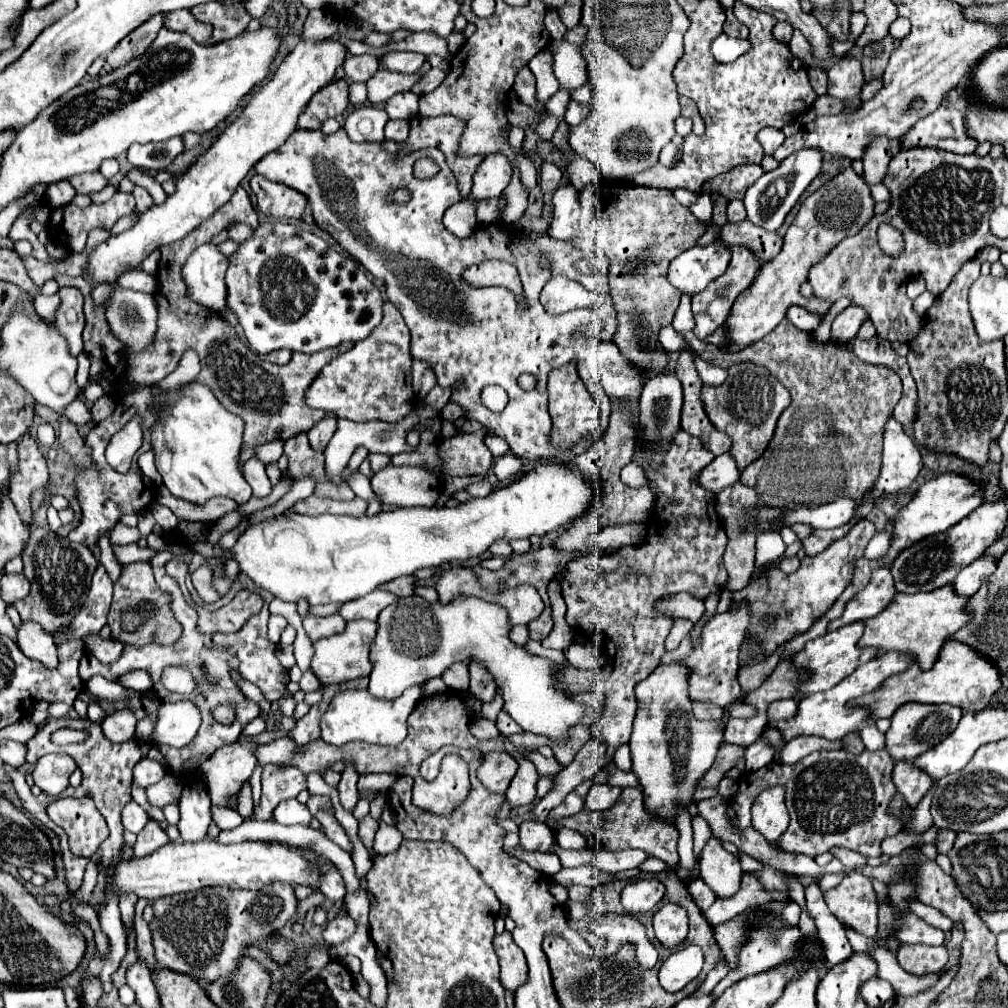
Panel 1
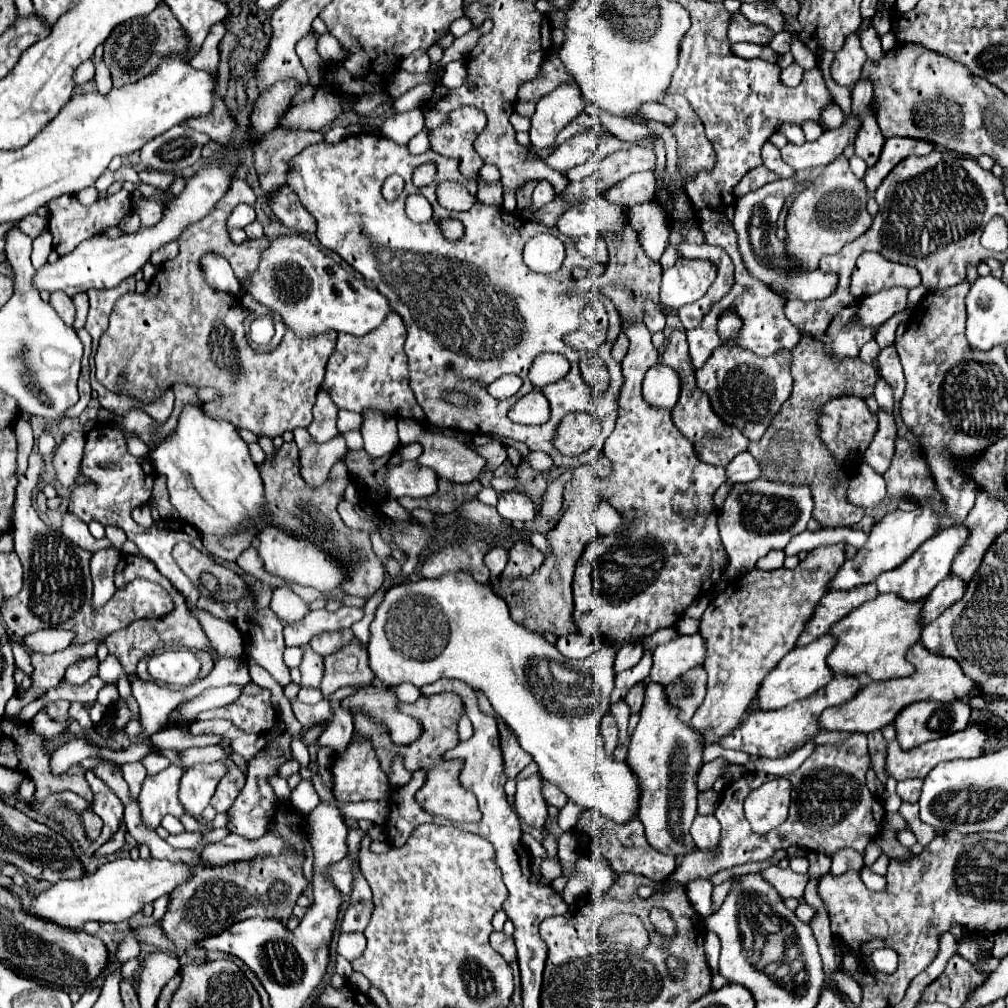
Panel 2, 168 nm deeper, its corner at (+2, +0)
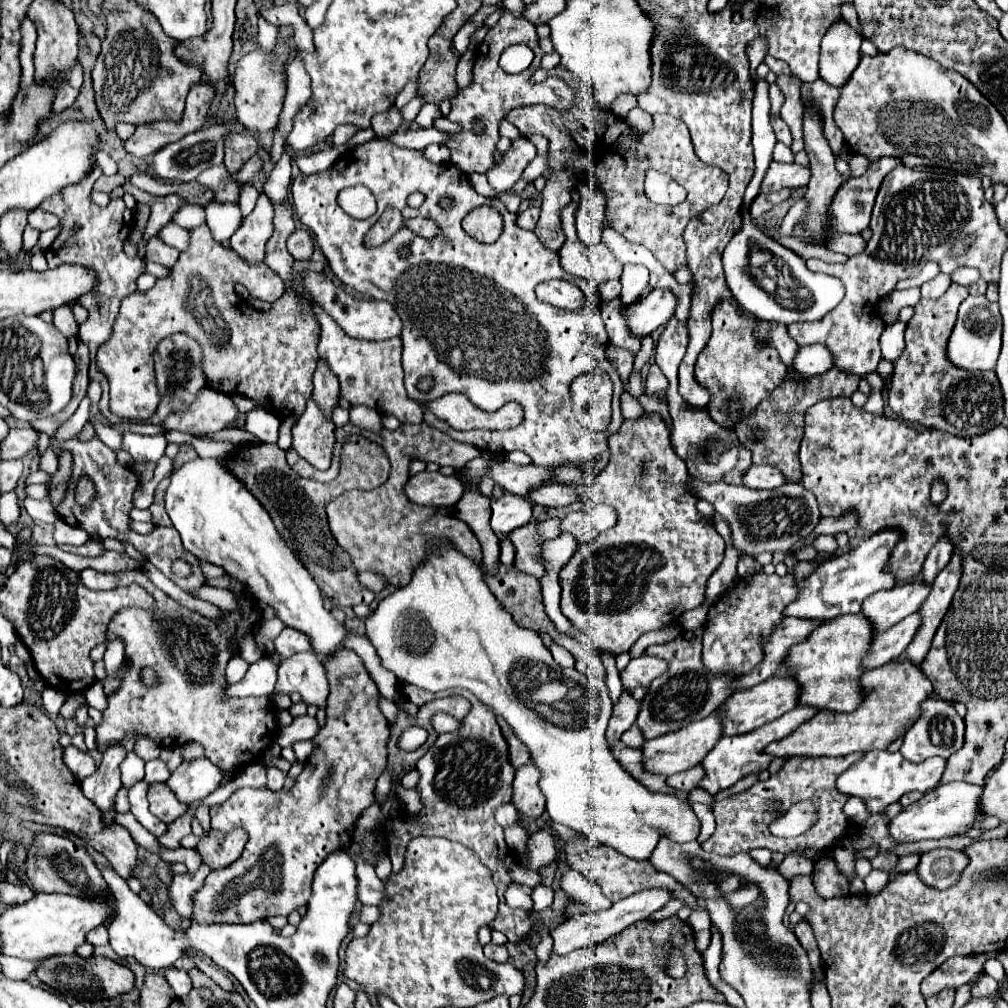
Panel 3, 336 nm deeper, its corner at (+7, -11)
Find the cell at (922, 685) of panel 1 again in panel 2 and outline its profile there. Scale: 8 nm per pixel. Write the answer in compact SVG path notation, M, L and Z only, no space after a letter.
M921 643L913 645L909 649L909 661L915 665L915 675L913 677L903 677L903 679L889 679L889 681L873 681L867 687L863 687L853 701L847 701L839 707L829 707L821 713L821 727L823 729L835 729L835 731L859 731L859 733L869 733L877 731L887 723L893 723L895 715L907 707L909 703L915 701L937 701L937 703L953 703L961 699L969 699L971 693L977 689L977 683L967 677L961 669L961 665L945 655L931 653L925 649Z

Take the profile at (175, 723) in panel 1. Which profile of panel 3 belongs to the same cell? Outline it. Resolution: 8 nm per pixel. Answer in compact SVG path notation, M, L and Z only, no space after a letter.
M270 656L260 658L240 682L228 686L228 696L270 696L276 684L276 670L276 662Z

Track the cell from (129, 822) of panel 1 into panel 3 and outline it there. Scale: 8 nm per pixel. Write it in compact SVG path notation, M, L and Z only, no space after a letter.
M128 752L120 770L122 770L122 784L130 788L138 780L144 778L144 760L140 756L136 756L134 752Z

